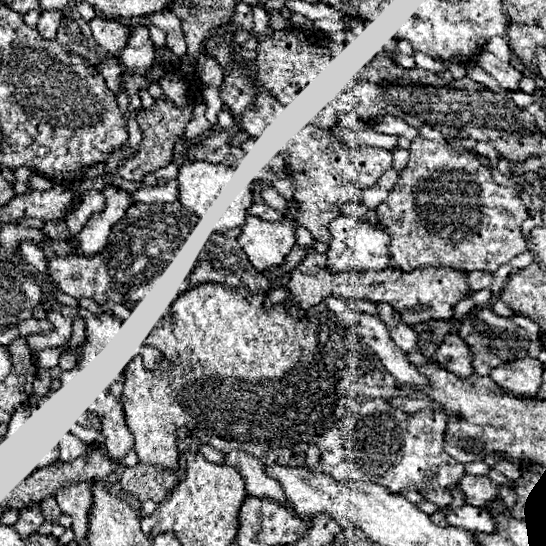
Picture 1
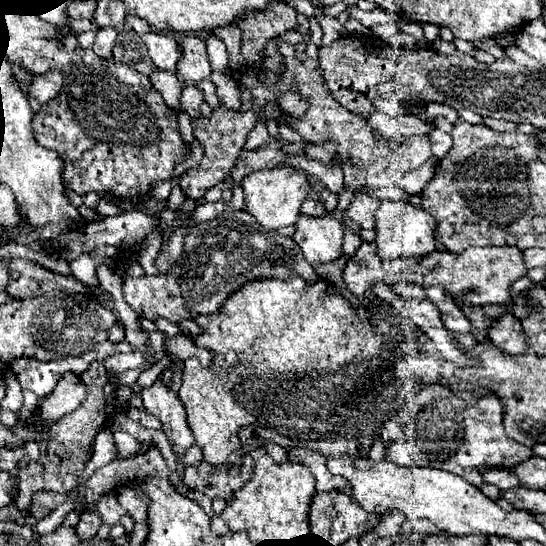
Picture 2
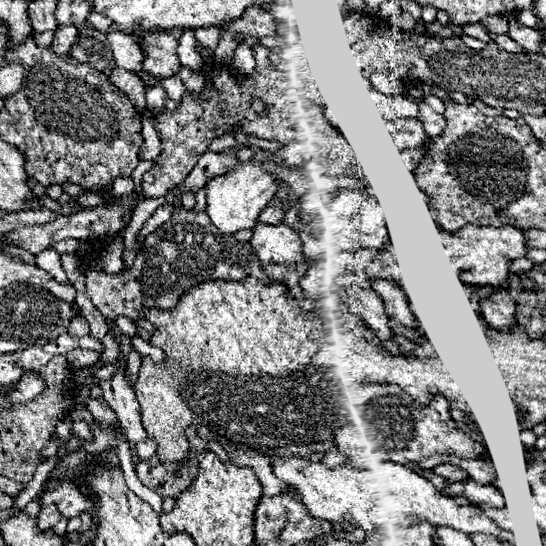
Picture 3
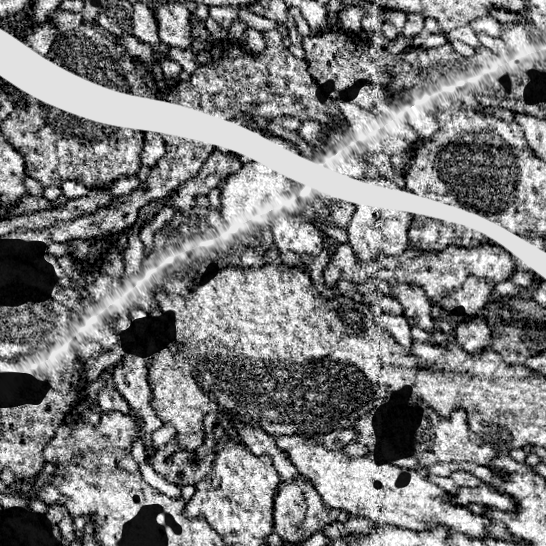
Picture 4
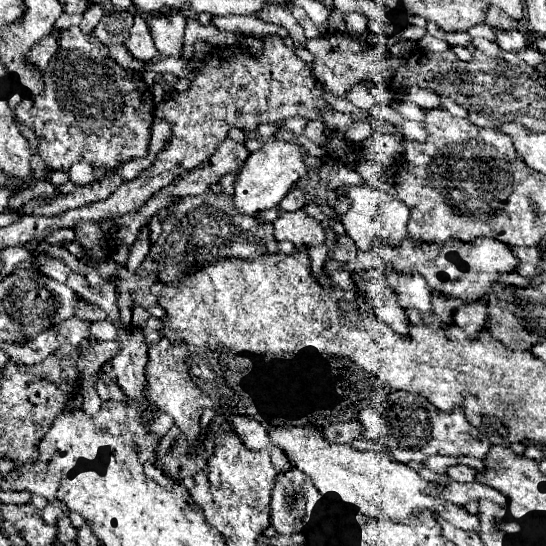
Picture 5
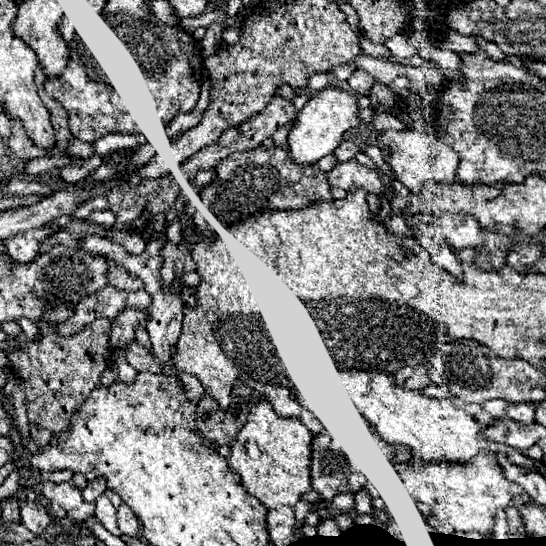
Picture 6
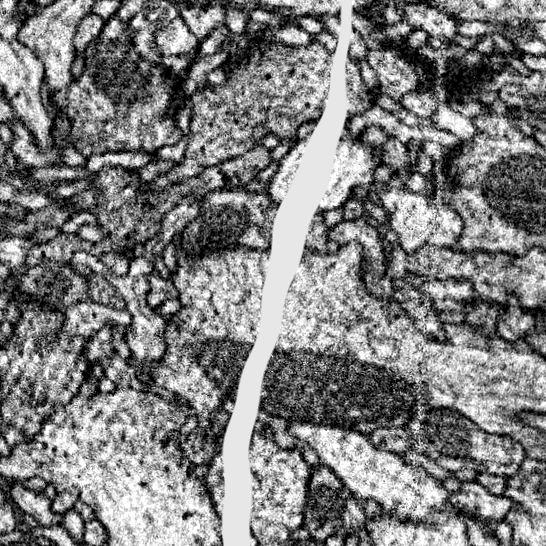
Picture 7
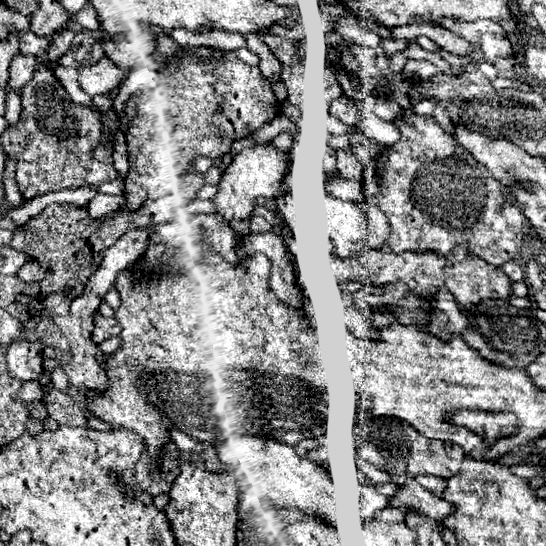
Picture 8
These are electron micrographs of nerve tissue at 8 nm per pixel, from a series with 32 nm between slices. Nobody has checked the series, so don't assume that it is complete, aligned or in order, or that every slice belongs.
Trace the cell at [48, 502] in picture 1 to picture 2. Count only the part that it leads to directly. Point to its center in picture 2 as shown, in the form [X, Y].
[108, 506]

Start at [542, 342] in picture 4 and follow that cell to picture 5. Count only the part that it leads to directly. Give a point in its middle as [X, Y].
[520, 317]

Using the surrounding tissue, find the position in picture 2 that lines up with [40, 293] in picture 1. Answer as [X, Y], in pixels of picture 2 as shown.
[116, 317]

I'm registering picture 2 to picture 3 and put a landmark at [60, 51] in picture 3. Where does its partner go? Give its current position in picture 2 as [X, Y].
[101, 51]

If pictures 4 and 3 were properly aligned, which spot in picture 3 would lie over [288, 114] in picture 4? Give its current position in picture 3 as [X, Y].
[274, 134]

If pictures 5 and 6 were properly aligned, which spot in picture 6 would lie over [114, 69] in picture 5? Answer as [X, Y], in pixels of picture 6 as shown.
[164, 25]

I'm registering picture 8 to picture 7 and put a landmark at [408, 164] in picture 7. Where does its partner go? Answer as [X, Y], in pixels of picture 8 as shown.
[338, 172]

